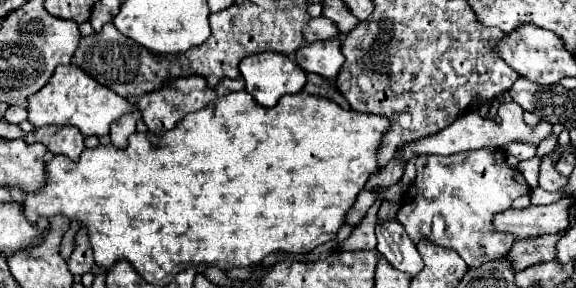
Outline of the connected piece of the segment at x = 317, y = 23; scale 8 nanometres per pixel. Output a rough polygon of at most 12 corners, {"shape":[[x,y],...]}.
{"shape":[[324,16],[312,18],[304,40],[328,40],[340,36],[336,24]]}

